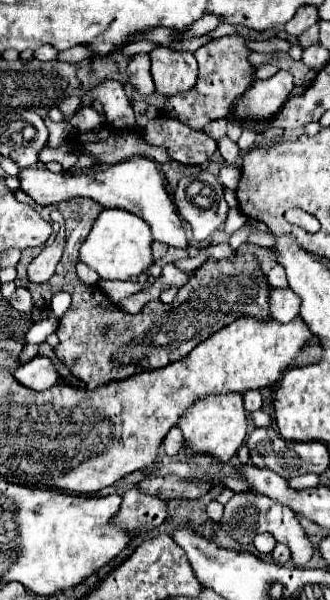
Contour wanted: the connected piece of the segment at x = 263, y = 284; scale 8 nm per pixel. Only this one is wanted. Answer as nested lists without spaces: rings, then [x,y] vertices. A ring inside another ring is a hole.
[[[71,198],[57,204],[55,208],[67,218],[65,256],[59,262],[55,276],[49,282],[45,282],[45,286],[31,286],[31,282],[25,278],[25,272],[41,250],[27,248],[21,252],[21,260],[17,264],[17,282],[31,292],[33,304],[39,310],[49,308],[51,296],[57,292],[69,292],[73,296],[73,302],[69,310],[63,314],[57,328],[57,336],[61,342],[55,354],[77,378],[81,378],[87,384],[89,390],[111,380],[129,378],[141,370],[155,370],[167,366],[169,362],[181,360],[199,342],[207,340],[211,334],[235,322],[241,316],[253,316],[257,320],[271,318],[271,286],[267,276],[261,274],[259,262],[253,254],[235,254],[229,260],[205,262],[191,276],[191,280],[177,292],[171,304],[153,300],[139,314],[127,314],[119,310],[103,292],[99,292],[97,286],[83,284],[75,270],[75,264],[79,260],[79,248],[87,238],[87,232],[91,230],[93,222],[101,214],[101,204],[89,198]]]

